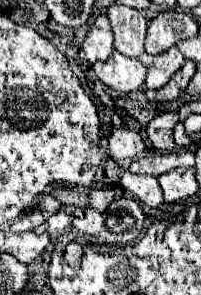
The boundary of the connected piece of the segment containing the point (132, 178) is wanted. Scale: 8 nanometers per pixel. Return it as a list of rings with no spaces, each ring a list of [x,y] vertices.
[[[126,171],[122,175],[120,183],[122,183],[124,191],[128,191],[134,199],[138,199],[140,203],[144,203],[148,207],[158,207],[164,203],[158,179],[154,179],[150,175],[134,175],[134,173]]]

